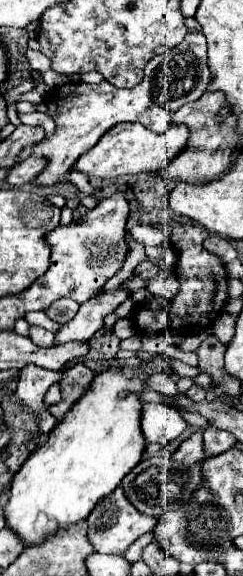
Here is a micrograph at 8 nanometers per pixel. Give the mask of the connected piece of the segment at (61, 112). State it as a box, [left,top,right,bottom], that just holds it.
[31,33,211,187]

